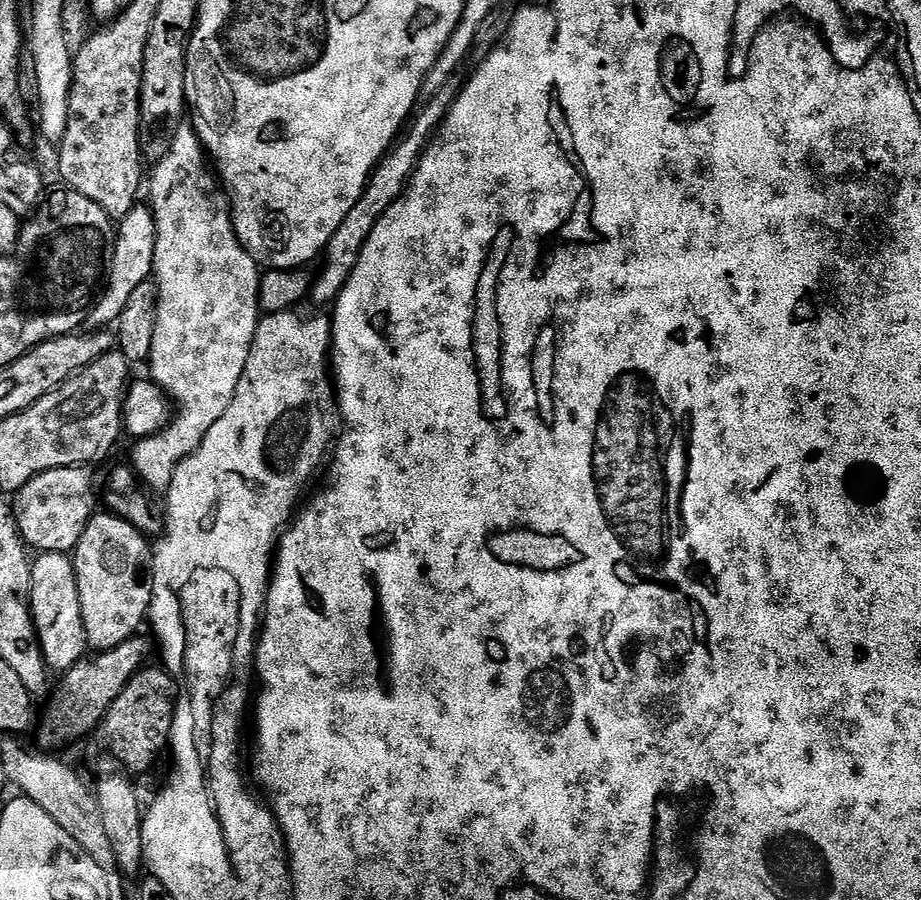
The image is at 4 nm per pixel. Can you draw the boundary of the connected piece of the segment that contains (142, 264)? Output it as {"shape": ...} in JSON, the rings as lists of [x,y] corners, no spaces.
{"shape":[[[137,206],[132,208],[130,214],[126,214],[118,221],[116,245],[108,266],[106,287],[99,293],[98,299],[93,303],[86,317],[89,329],[100,330],[105,326],[115,325],[120,319],[122,310],[126,310],[126,302],[134,295],[134,289],[142,286],[142,282],[153,279],[155,241],[156,215],[152,213],[151,207]]]}

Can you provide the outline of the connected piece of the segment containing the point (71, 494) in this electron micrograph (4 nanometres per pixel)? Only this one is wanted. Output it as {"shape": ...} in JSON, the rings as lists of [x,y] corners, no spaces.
{"shape":[[[83,465],[46,470],[30,478],[30,482],[15,493],[16,524],[20,527],[20,537],[29,549],[37,553],[71,553],[76,548],[98,506],[98,484],[96,488],[92,471]]]}

